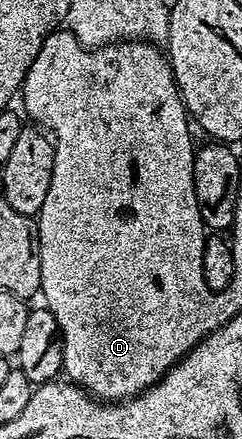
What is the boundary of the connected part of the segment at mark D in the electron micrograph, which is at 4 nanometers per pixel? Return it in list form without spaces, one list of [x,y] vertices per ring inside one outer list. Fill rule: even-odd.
[[[57,30],[49,32],[42,50],[38,50],[38,58],[34,58],[34,66],[30,66],[24,79],[23,96],[23,111],[26,116],[28,111],[27,119],[50,134],[54,141],[54,170],[50,174],[50,190],[46,190],[46,202],[42,202],[42,210],[38,213],[40,292],[44,296],[43,303],[54,314],[60,327],[60,337],[64,343],[63,375],[77,388],[84,389],[89,396],[94,396],[101,402],[130,400],[156,384],[161,374],[167,372],[184,353],[216,331],[226,320],[226,312],[217,293],[208,289],[206,278],[202,274],[206,229],[198,198],[194,194],[196,153],[194,143],[192,144],[193,129],[190,127],[188,111],[184,108],[184,100],[180,97],[180,87],[176,84],[167,55],[151,42],[130,40],[107,44],[105,48],[90,49],[83,48],[72,32]]]

